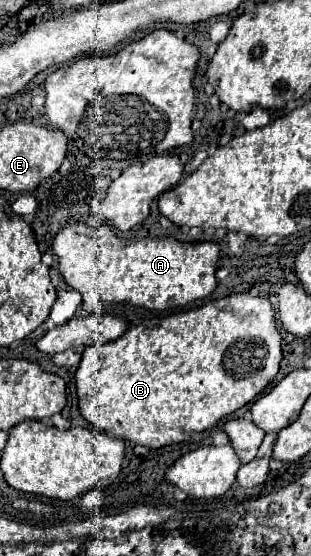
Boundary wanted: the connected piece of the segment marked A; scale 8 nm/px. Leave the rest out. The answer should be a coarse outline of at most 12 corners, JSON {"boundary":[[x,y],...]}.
{"boundary":[[71,225],[53,253],[81,307],[211,295],[219,247]]}

